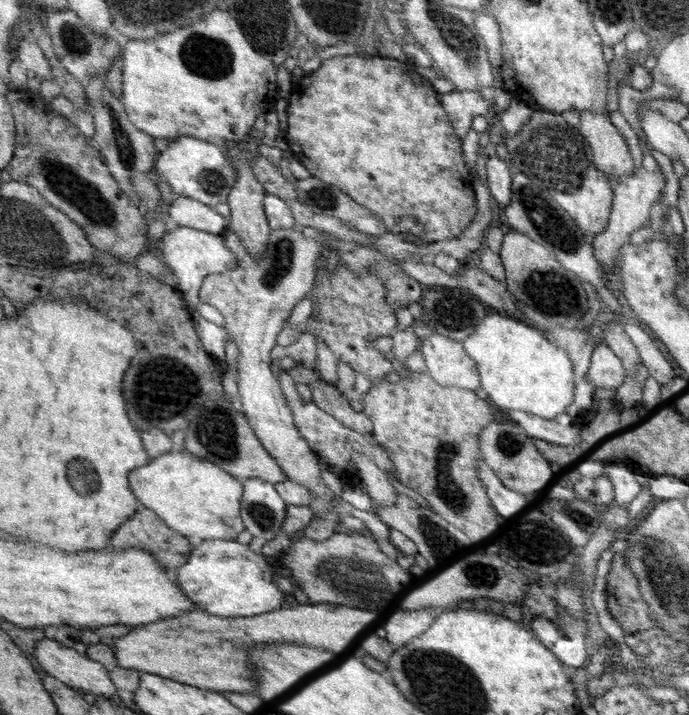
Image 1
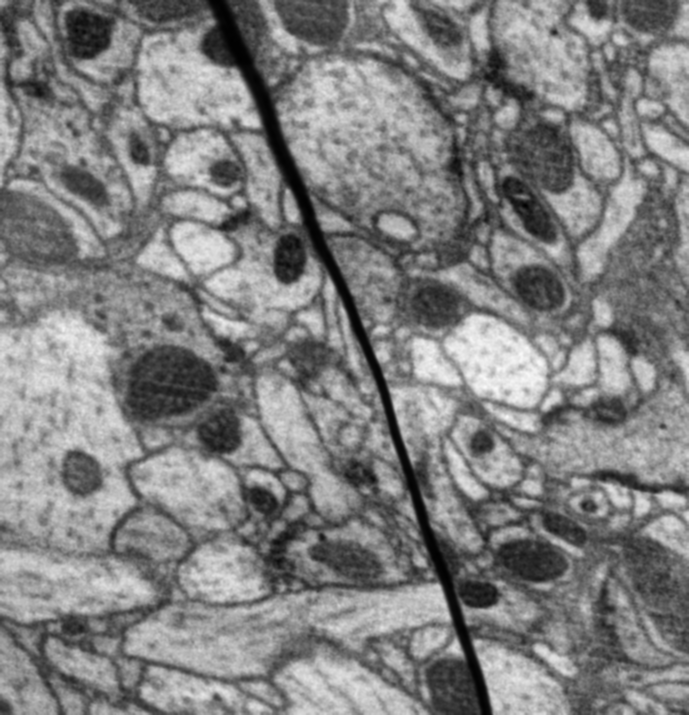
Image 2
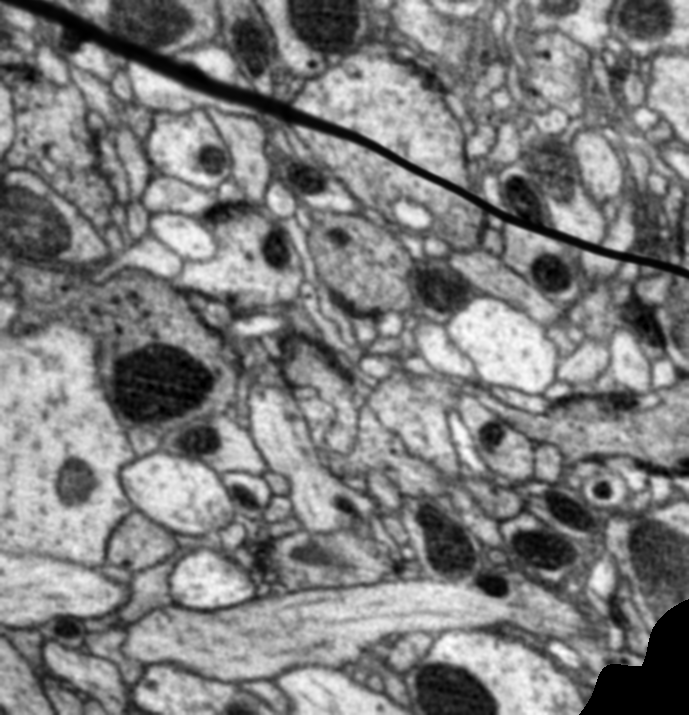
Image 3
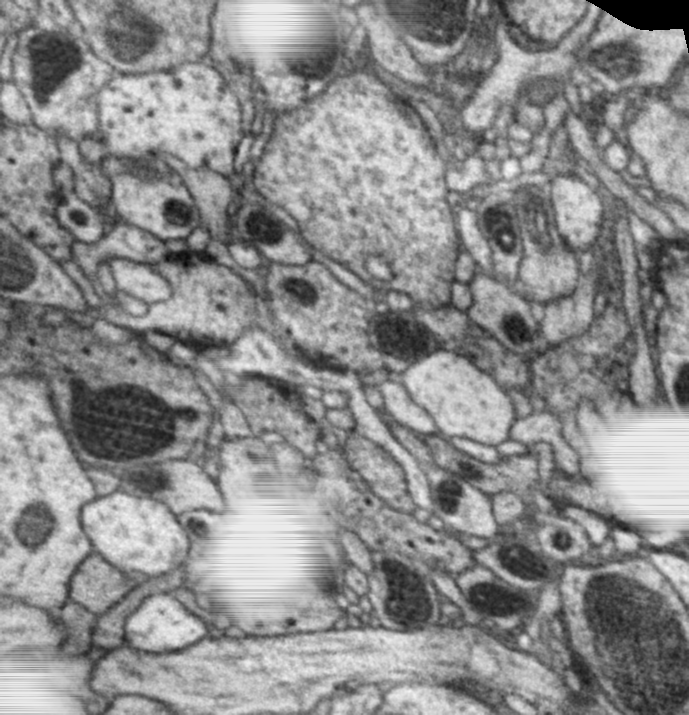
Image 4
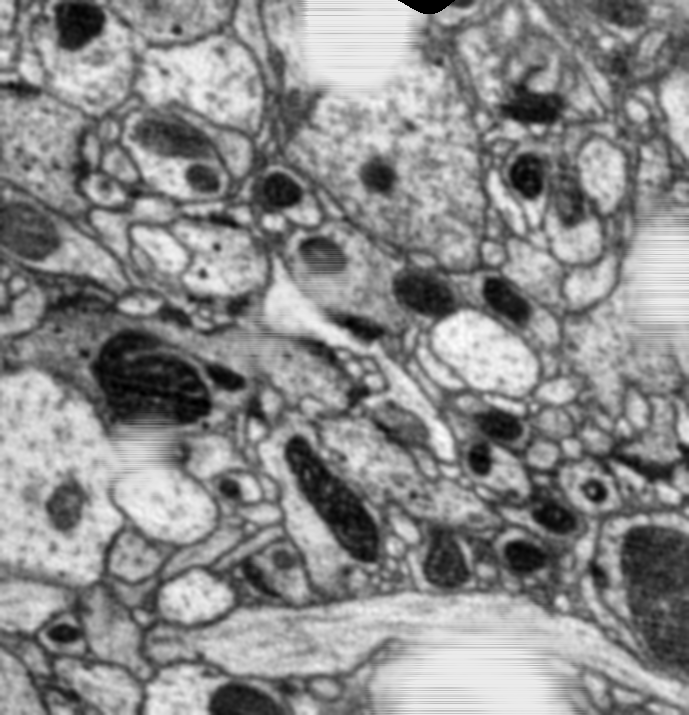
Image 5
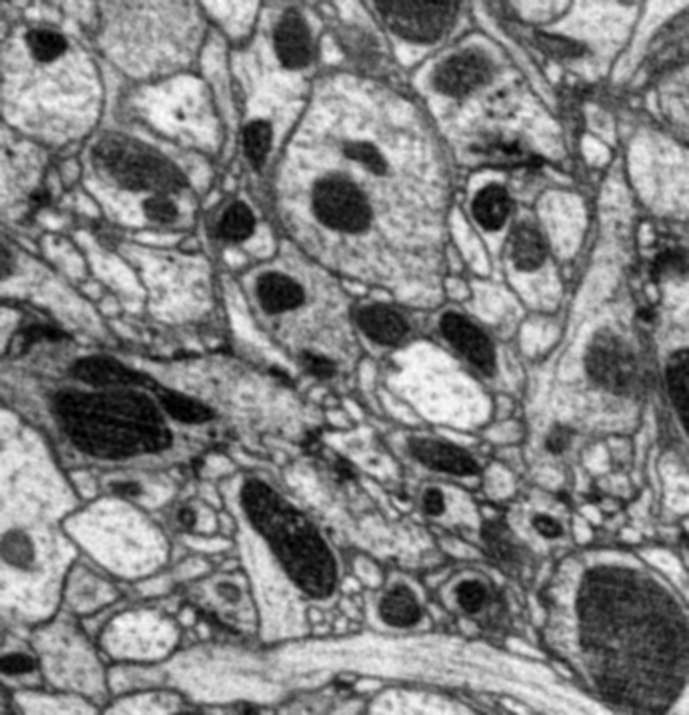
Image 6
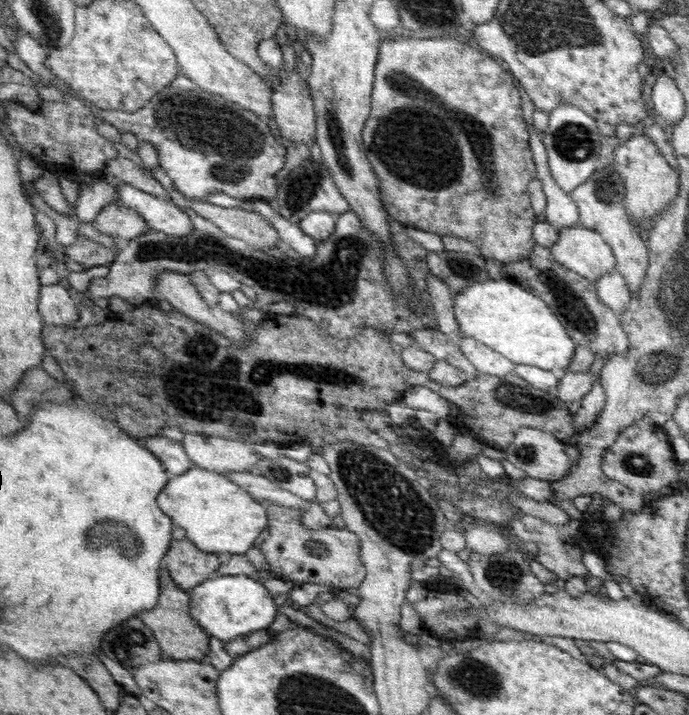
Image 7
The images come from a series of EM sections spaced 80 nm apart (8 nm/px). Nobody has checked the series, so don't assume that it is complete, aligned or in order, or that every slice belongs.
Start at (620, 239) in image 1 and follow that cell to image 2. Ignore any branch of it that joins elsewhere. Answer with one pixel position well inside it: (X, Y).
(624, 197)

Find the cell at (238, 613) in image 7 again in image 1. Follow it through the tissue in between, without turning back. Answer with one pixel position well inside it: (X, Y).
(226, 577)

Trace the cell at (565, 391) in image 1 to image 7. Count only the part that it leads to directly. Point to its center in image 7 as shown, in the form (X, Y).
(499, 313)

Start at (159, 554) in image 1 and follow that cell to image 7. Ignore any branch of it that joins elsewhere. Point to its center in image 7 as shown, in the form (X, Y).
(189, 566)

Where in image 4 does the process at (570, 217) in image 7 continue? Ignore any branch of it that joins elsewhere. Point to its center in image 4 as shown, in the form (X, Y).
(475, 243)

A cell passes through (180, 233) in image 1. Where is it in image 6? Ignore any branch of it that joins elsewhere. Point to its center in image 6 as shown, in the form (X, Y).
(115, 273)

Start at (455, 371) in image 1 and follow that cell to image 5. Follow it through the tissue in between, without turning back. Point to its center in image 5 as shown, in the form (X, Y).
(443, 374)

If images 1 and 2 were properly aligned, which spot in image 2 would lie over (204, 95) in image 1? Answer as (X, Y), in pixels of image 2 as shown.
(223, 85)

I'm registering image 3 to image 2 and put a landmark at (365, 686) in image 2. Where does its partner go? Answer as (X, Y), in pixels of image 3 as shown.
(354, 687)

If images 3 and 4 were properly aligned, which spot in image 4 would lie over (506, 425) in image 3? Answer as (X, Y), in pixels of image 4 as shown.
(468, 477)

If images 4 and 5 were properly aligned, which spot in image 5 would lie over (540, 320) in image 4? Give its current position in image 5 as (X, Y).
(570, 275)

